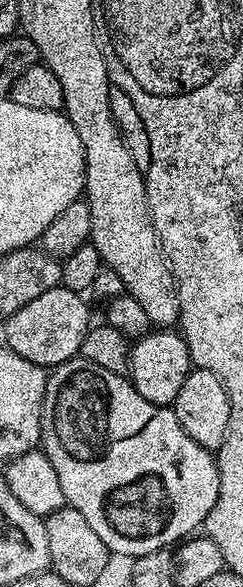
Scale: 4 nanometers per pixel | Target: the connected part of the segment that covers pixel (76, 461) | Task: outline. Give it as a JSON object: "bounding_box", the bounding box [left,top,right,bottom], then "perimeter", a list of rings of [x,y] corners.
{"bounding_box":[40,358,220,558],"perimeter":[[[75,358],[49,369],[40,448],[60,478],[66,504],[80,510],[100,542],[119,557],[137,558],[185,541],[205,525],[212,506],[216,506],[220,474],[215,453],[188,438],[188,430],[180,426],[173,407],[140,398],[125,375],[112,374],[96,362]]]}

